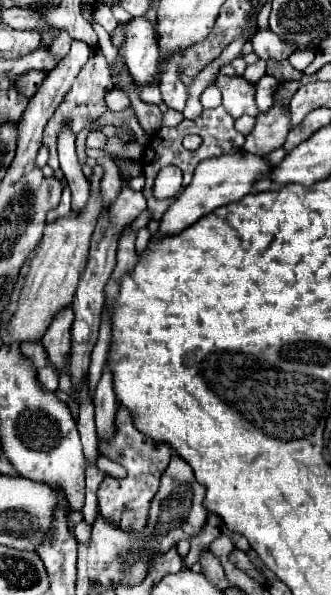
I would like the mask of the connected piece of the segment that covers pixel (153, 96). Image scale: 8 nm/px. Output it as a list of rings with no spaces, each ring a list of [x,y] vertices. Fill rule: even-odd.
[[[153,84],[153,86],[143,86],[139,88],[139,96],[143,102],[147,104],[163,104],[163,98],[161,98],[161,92],[159,92],[159,86]]]

